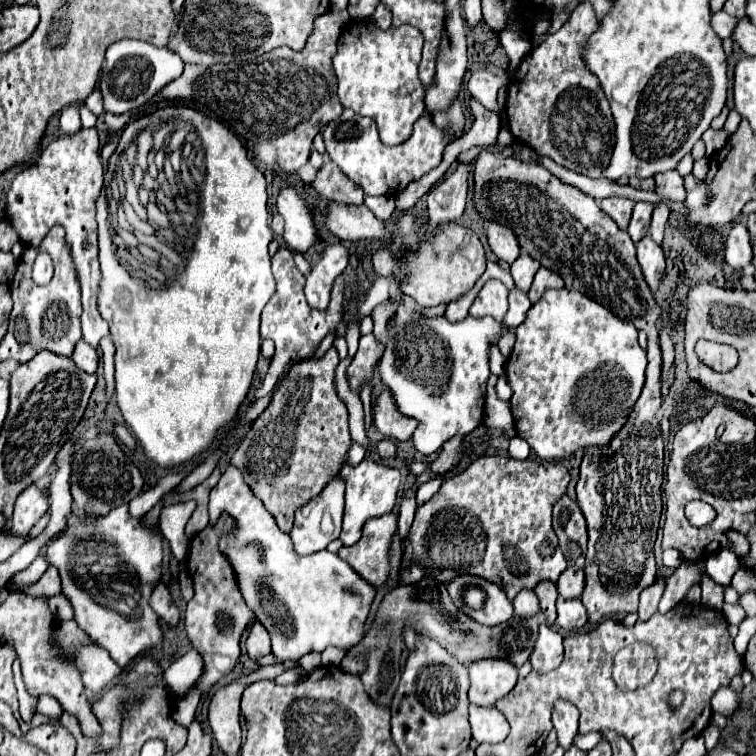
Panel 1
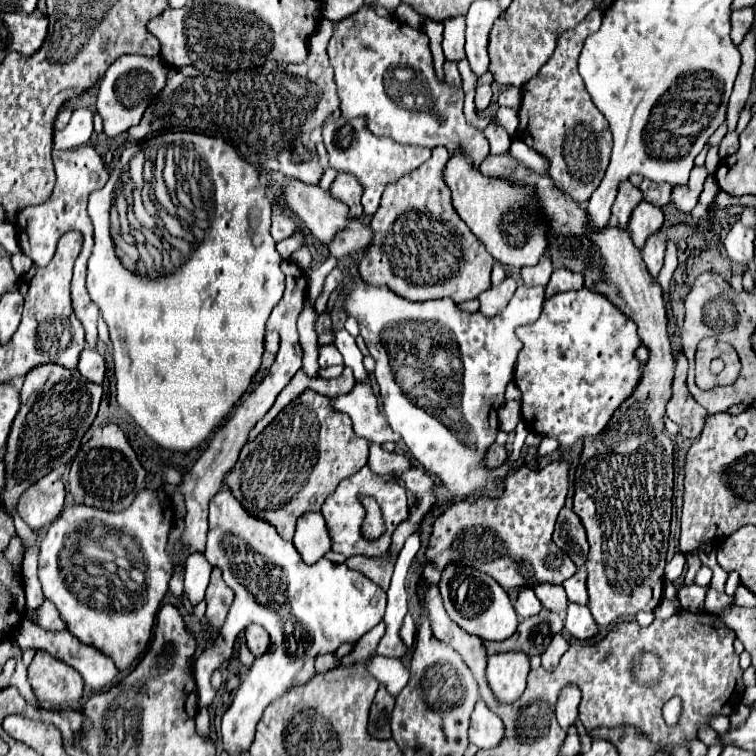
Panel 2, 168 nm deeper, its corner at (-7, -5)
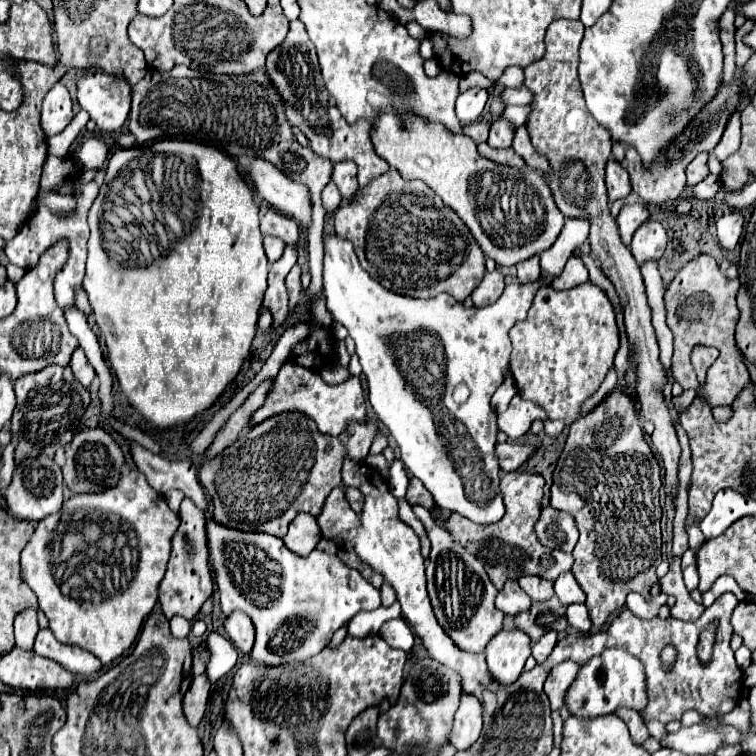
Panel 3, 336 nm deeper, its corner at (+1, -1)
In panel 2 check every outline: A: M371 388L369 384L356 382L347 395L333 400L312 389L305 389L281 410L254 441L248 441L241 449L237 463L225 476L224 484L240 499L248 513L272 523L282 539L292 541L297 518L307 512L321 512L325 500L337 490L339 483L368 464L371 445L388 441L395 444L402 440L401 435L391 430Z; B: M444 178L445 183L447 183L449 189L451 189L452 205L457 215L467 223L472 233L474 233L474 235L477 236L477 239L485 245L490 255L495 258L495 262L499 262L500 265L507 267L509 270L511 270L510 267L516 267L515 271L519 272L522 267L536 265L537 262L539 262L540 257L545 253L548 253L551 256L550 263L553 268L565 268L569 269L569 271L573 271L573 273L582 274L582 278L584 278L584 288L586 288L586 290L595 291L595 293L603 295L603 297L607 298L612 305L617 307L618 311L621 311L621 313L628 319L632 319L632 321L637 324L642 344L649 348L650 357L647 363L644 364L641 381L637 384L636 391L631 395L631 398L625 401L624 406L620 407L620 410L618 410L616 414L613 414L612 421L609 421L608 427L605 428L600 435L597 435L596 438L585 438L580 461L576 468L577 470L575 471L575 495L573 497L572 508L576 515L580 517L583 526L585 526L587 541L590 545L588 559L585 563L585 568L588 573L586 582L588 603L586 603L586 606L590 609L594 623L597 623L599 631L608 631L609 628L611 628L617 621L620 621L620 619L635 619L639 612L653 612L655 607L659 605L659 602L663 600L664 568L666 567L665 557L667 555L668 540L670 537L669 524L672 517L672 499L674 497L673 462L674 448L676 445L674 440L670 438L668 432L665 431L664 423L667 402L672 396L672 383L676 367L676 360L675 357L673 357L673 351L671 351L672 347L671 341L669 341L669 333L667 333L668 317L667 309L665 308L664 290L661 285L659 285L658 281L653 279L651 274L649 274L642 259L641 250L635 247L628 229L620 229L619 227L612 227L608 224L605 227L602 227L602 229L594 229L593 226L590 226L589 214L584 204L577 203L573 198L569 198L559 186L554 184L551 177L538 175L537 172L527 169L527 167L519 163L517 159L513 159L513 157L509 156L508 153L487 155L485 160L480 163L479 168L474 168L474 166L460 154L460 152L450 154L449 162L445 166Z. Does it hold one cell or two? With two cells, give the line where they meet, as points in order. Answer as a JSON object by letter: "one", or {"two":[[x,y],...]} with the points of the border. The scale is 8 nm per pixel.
{"A":{"two":[[332,400],[332,405],[349,417],[354,432],[371,444]]},"B":{"two":[[478,168],[485,177],[533,187],[535,211],[545,228],[545,252]]}}

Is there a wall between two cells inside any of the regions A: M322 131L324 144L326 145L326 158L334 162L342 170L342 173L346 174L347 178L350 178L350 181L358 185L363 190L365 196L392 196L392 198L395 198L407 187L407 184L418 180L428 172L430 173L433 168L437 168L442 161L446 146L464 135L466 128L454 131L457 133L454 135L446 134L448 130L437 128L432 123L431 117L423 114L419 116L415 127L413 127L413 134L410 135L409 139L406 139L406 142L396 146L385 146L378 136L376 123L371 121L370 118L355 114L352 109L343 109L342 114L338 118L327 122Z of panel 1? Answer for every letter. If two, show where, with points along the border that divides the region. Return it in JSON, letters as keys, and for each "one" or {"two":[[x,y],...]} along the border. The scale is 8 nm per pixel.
{"A":"one"}

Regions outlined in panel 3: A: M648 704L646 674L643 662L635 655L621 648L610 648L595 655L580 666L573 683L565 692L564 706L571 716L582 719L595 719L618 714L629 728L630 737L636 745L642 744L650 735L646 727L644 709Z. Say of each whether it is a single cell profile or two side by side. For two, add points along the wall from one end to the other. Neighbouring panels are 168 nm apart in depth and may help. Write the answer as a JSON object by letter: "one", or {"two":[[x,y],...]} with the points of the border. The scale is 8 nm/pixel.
{"A":{"two":[[616,712],[621,707],[633,709],[642,719]]}}

